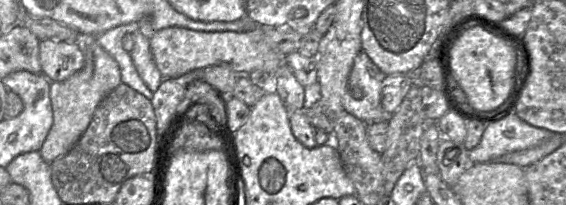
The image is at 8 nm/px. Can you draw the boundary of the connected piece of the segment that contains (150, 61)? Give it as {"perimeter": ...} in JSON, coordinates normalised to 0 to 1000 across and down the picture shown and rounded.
{"perimeter":[[[242,146],[235,161],[237,224],[230,249],[233,302],[256,415],[272,459],[288,395],[288,371],[276,327],[265,234],[263,156]]]}

